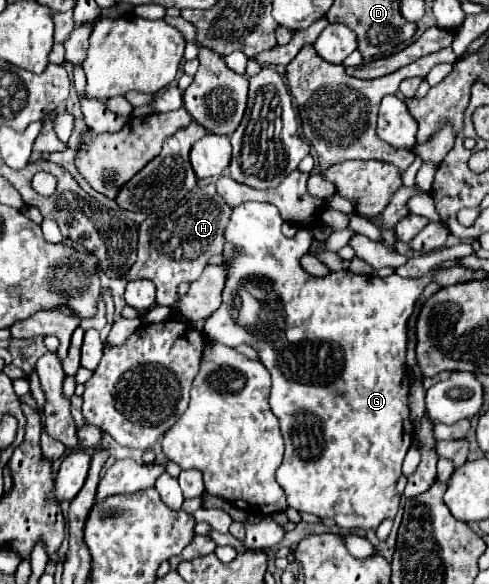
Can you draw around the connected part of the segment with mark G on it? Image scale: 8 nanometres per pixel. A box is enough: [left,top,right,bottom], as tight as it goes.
[204,201,460,531]

